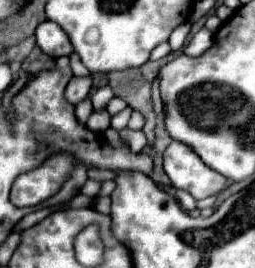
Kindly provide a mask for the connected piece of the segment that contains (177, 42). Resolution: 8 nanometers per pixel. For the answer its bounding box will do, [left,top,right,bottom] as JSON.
[170,22,190,52]

